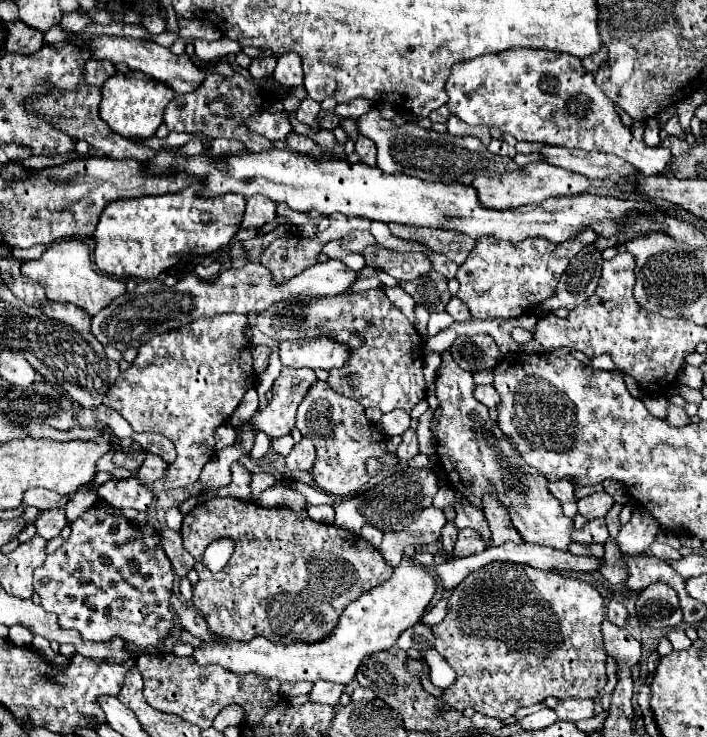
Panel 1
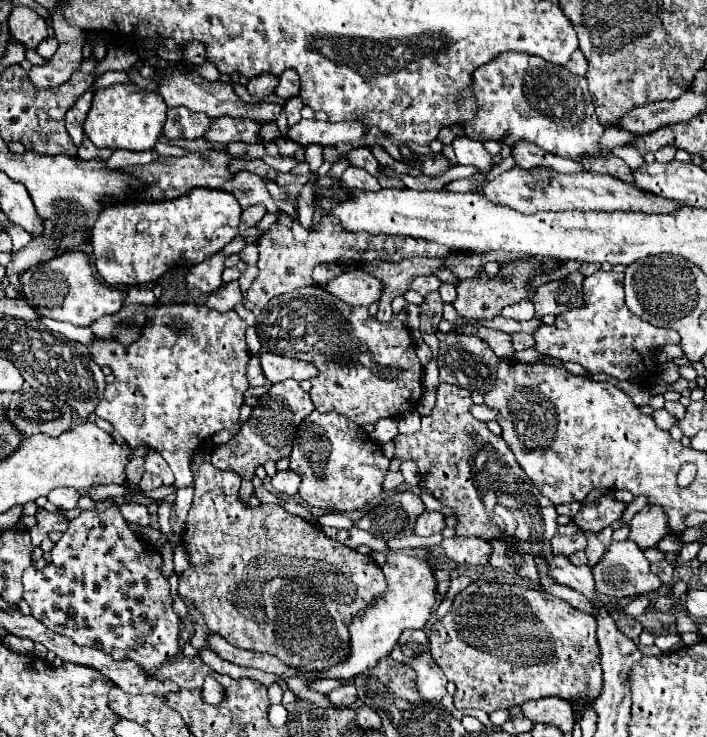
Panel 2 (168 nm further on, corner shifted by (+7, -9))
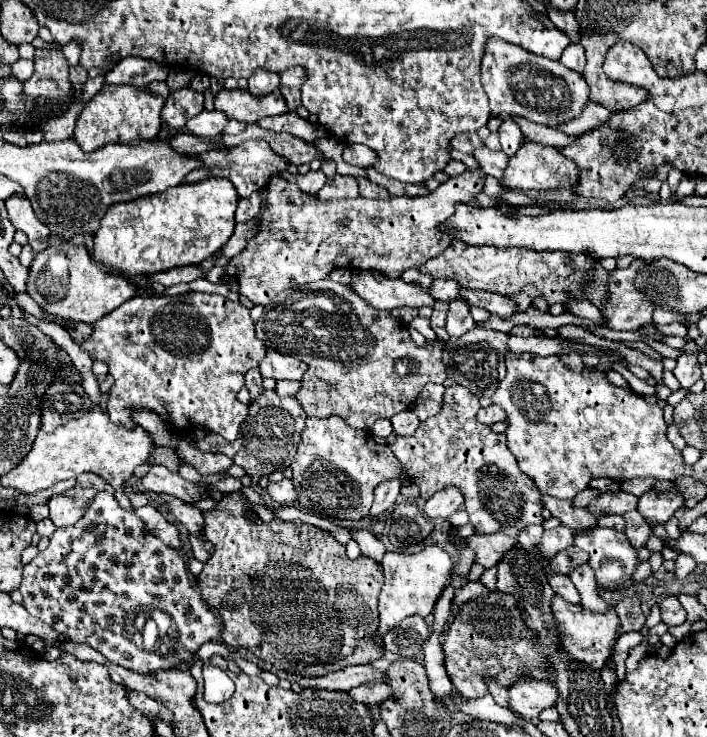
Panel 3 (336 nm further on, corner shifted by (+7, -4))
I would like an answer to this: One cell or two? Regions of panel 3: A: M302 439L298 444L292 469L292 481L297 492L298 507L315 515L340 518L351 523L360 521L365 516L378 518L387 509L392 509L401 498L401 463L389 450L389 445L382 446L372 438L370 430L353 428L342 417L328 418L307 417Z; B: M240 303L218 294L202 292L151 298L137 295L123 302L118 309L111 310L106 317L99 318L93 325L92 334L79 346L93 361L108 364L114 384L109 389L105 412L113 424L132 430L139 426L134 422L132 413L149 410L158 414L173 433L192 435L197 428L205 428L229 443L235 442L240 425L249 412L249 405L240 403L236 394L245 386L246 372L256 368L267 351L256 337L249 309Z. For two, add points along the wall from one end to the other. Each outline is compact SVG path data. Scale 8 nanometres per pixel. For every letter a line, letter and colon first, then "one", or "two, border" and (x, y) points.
A: two, border (398, 478), (395, 477), (381, 481), (376, 486), (372, 492), (373, 499), (369, 515)
B: one

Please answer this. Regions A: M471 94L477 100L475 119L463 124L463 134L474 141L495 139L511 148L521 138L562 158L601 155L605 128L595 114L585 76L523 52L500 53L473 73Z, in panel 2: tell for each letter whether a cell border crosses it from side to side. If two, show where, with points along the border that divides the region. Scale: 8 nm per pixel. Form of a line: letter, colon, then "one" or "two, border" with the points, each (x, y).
A: one

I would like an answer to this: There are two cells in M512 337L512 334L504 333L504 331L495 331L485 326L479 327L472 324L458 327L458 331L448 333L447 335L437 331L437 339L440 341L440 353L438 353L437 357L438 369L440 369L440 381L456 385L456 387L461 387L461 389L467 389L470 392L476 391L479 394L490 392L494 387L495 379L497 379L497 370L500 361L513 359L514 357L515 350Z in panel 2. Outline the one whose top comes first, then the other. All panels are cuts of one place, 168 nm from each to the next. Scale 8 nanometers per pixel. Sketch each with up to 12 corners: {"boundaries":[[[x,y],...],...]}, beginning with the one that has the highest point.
{"boundaries":[[[472,324],[458,327],[477,335],[498,359],[514,357],[513,335]],[[459,331],[440,341],[441,382],[493,389],[501,359],[483,339]]]}

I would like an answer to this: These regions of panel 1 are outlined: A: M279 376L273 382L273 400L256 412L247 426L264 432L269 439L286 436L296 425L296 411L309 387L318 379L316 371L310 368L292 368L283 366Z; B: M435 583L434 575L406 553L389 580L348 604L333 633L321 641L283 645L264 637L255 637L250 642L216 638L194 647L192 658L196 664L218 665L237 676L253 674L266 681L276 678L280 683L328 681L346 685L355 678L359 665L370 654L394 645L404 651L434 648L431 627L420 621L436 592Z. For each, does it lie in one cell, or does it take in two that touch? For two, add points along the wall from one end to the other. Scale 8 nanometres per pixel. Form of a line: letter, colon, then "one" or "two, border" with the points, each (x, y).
A: one
B: two, border (419, 623), (409, 626), (396, 639), (396, 644)

